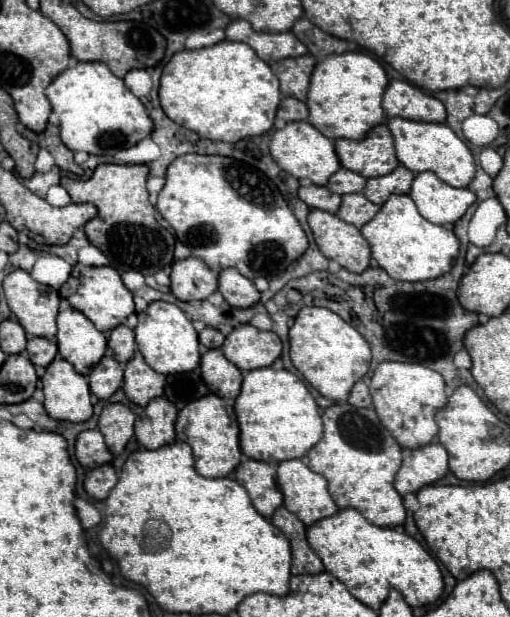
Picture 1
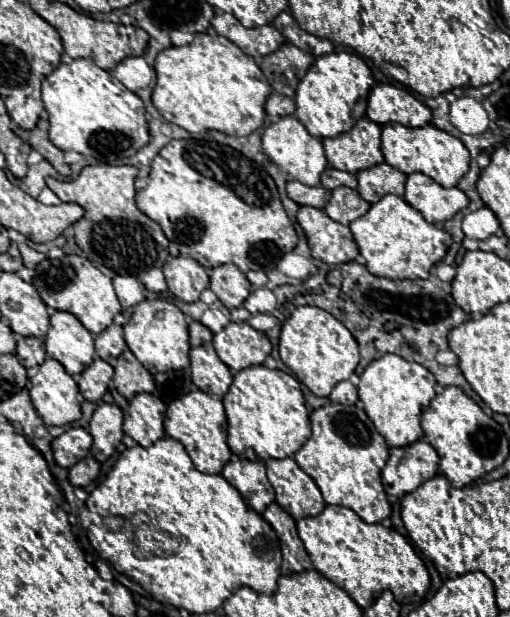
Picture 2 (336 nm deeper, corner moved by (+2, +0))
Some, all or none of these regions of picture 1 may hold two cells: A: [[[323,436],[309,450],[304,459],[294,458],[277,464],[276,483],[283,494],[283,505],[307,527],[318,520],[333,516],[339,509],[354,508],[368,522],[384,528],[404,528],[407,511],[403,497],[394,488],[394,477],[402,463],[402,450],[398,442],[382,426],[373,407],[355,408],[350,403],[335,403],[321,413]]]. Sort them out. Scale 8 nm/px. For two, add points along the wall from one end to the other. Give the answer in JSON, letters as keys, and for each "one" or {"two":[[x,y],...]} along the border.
{"A":{"two":[[305,459],[306,464],[326,480],[327,490],[333,502],[339,508]]}}

